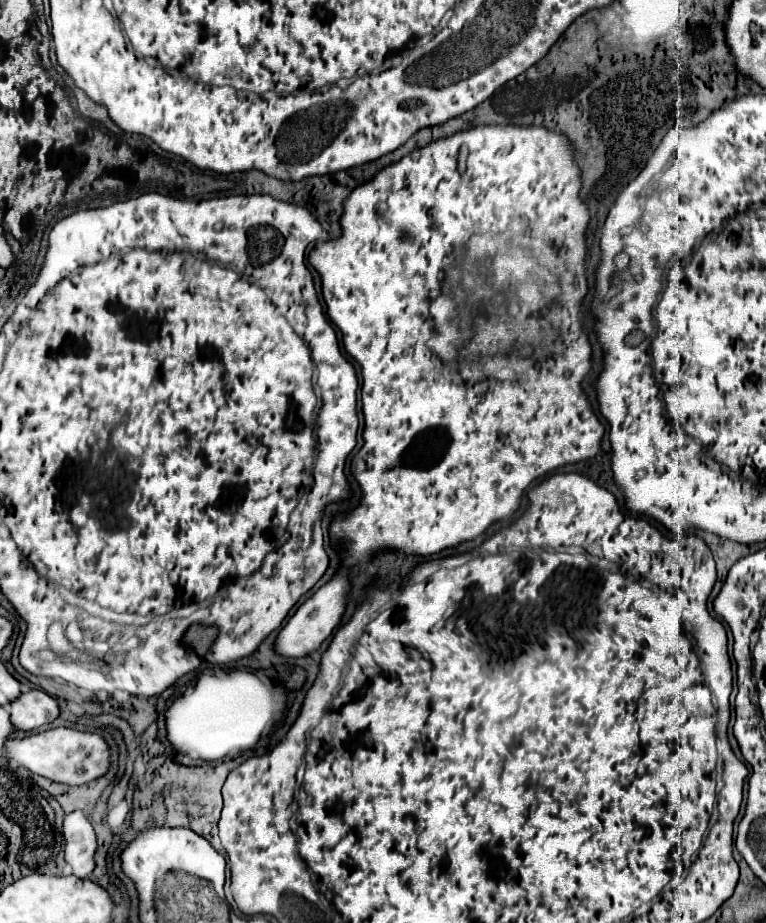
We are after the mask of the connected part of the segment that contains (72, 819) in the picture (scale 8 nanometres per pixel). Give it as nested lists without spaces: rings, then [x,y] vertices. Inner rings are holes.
[[[84,812],[64,816],[64,858],[72,866],[74,876],[88,878],[94,870],[96,834]]]

